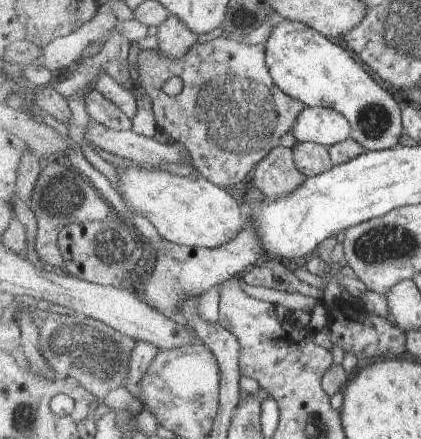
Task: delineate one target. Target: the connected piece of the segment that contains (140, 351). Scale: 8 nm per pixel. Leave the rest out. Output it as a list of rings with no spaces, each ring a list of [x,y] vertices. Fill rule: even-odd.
[[[146,341],[135,342],[136,346],[131,352],[130,372],[126,381],[126,388],[131,396],[142,403],[143,386],[141,380],[147,368],[154,362],[159,348],[152,343]]]

